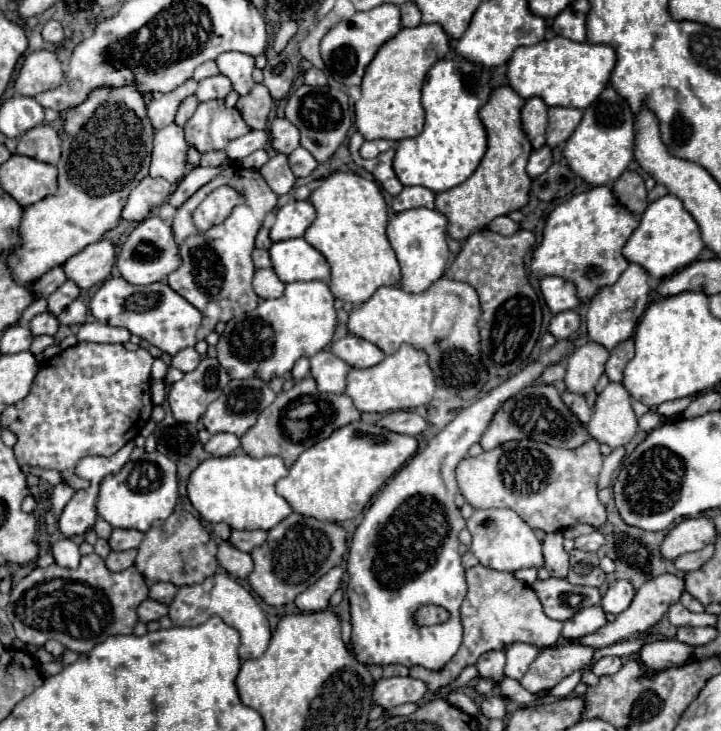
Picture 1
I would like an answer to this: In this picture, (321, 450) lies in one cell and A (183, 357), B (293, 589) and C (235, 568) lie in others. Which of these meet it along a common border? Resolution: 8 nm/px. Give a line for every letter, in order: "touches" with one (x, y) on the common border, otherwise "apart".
A: apart
B: touches (317, 518)
C: apart

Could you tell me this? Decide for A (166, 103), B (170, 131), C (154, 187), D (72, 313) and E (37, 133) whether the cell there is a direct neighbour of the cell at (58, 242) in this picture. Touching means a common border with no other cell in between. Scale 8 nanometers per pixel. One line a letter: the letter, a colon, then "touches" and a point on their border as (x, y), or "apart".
A: touches (148, 116)
B: touches (151, 152)
C: touches (129, 196)
D: apart
E: touches (60, 149)

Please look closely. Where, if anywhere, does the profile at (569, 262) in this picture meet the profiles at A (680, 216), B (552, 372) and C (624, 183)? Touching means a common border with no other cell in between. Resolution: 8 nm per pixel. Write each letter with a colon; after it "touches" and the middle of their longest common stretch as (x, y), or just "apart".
A: touches (628, 239)
B: apart
C: touches (622, 203)

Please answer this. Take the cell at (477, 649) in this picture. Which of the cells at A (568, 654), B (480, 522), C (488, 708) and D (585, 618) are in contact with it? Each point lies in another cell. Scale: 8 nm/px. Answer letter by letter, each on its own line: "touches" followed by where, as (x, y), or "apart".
A: touches (551, 646)
B: touches (496, 569)
C: apart
D: touches (561, 631)

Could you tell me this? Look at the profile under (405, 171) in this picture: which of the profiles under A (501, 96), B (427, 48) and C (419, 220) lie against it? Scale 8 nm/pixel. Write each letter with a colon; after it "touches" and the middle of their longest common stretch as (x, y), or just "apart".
A: touches (485, 150)
B: touches (421, 103)
C: apart

